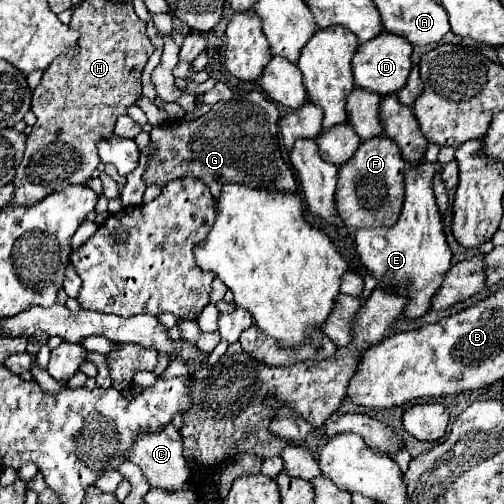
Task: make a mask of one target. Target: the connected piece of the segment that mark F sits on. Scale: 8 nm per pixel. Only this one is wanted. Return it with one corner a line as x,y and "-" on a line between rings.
388,136
362,142
356,154
338,168
336,212
342,222
350,230
394,224
404,204
404,172
406,162
400,156
400,148

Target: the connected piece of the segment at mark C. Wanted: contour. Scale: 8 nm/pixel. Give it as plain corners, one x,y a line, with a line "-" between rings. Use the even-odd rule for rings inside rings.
172,422
160,428
160,432
140,432
140,436
136,436
136,444
132,444
132,448
126,452
126,460
142,468
152,488
164,488
174,492
186,486
190,480
190,470
182,456
182,436

